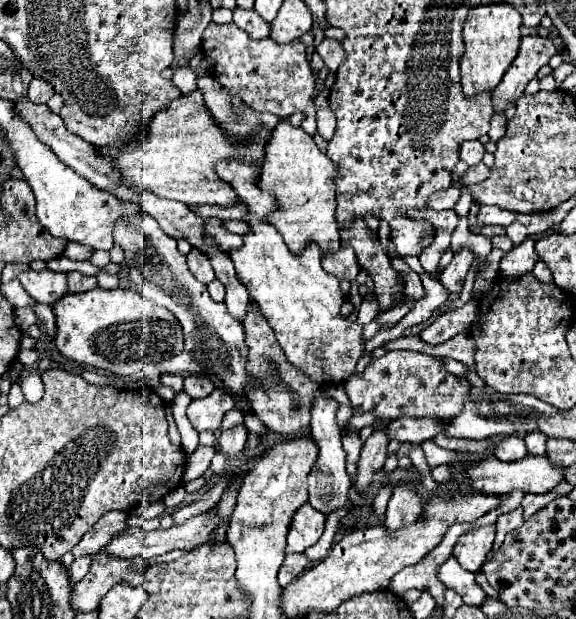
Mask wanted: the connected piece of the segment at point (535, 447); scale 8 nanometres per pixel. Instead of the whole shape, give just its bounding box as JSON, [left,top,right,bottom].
[524,431,546,455]

